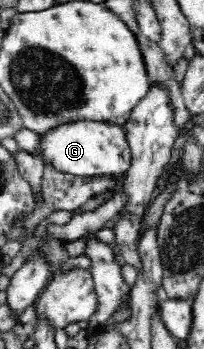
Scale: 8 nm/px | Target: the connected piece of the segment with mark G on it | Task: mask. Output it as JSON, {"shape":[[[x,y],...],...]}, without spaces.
{"shape":[[[81,121],[73,124],[59,126],[51,130],[49,134],[41,136],[41,153],[45,155],[45,161],[57,170],[75,176],[86,176],[87,178],[99,178],[106,176],[107,181],[118,183],[125,178],[127,170],[131,166],[131,147],[127,142],[127,137],[123,128],[105,122]]]}

